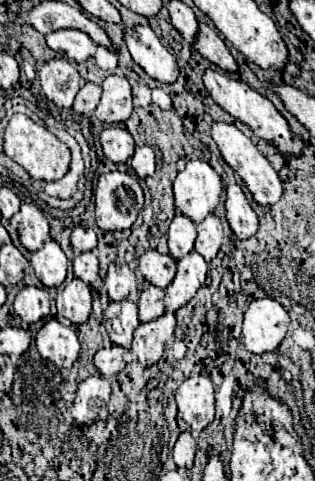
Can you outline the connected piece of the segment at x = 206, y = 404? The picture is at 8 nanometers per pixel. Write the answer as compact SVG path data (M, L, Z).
M207 376L187 378L175 392L179 416L191 426L193 432L201 432L215 416L215 390Z

